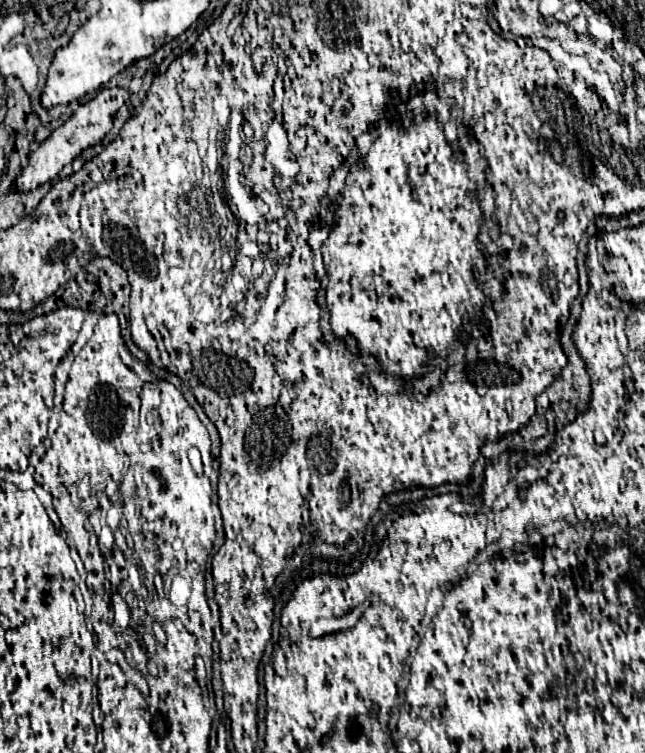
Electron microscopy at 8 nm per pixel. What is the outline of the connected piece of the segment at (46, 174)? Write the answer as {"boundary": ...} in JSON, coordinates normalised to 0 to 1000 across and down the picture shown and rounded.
{"boundary":[[[167,117],[167,120],[152,122],[152,127],[143,135],[127,138],[99,167],[84,173],[53,202],[47,202],[47,215],[34,226],[31,236],[25,239],[25,250],[34,255],[56,252],[62,244],[87,236],[90,228],[102,218],[118,212],[133,197],[158,189],[161,181],[174,173],[174,154],[183,149],[183,143],[189,143],[198,135],[198,130],[202,130],[202,122],[195,122],[192,117]]]}

